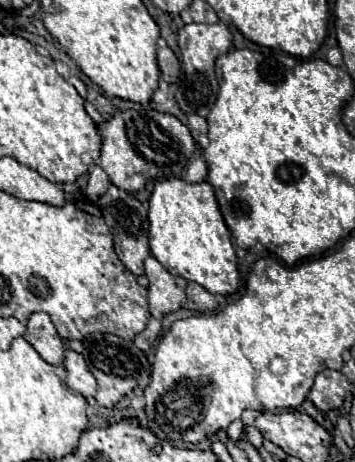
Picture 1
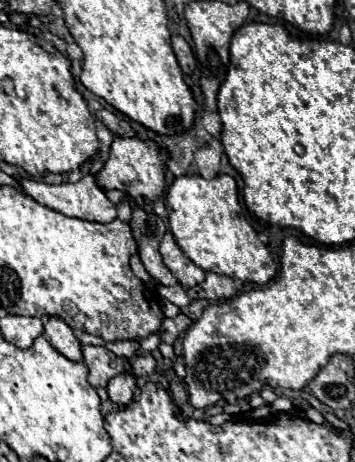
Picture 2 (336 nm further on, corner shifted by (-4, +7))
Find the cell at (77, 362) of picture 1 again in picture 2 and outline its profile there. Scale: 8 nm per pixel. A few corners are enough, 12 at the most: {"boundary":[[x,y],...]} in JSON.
{"boundary":[[82,345],[88,383],[106,387],[125,371],[121,358],[100,345]]}

